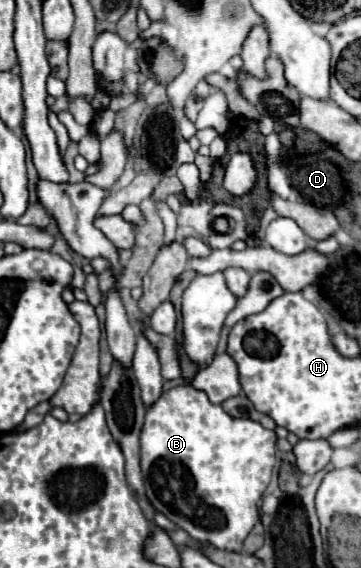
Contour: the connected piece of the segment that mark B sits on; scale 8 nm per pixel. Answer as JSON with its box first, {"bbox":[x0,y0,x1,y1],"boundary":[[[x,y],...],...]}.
{"bbox":[140,384,276,552],"boundary":[[[180,384],[170,388],[168,392],[162,392],[162,396],[150,404],[146,408],[146,418],[144,418],[144,426],[140,432],[140,444],[142,444],[142,458],[140,458],[140,466],[142,466],[142,478],[144,478],[144,488],[146,488],[146,496],[150,500],[150,504],[154,506],[154,510],[162,512],[168,520],[172,520],[178,528],[182,528],[184,532],[188,532],[190,538],[196,538],[198,542],[210,542],[212,546],[220,548],[220,550],[230,550],[230,552],[238,552],[242,550],[242,542],[248,536],[248,532],[254,528],[254,524],[258,522],[260,514],[258,514],[258,502],[270,482],[270,474],[274,468],[274,454],[276,454],[276,434],[272,430],[266,430],[264,426],[260,426],[254,420],[248,418],[232,418],[228,416],[220,404],[212,404],[208,400],[208,396],[202,390],[196,390],[192,384]]]}

